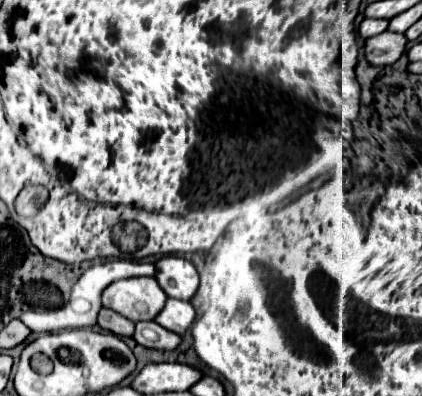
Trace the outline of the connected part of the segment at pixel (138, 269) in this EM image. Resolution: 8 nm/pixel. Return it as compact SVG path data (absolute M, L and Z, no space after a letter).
M116 259L116 261L100 261L94 263L90 269L86 269L80 279L74 283L72 293L70 293L70 301L58 309L31 309L25 307L20 315L20 321L34 333L44 333L44 331L60 331L60 329L80 329L80 327L94 327L96 325L96 315L102 309L100 303L100 295L104 291L104 287L108 287L110 283L114 283L116 279L126 279L126 277L142 277L148 275L152 277L156 273L152 263L136 263L136 261L128 261L128 259Z

